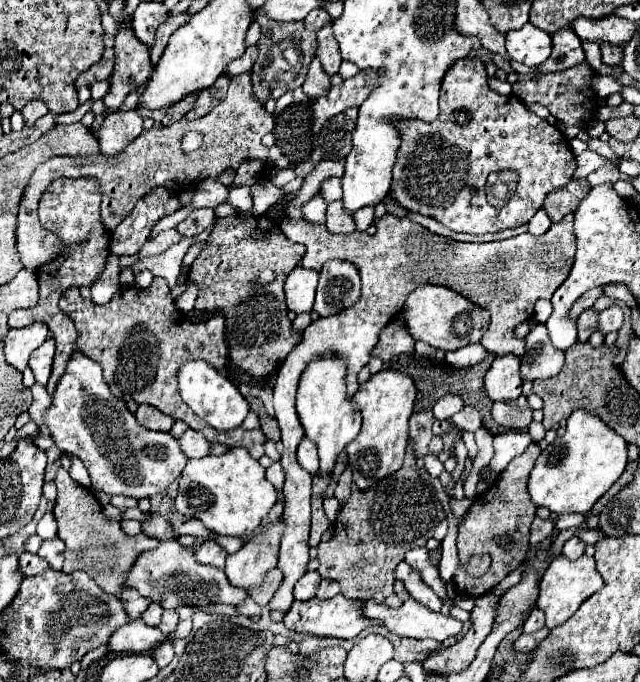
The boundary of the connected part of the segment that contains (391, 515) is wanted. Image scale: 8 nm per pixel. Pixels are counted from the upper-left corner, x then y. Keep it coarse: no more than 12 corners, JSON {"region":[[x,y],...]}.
{"region":[[402,469],[350,487],[322,579],[342,595],[398,607],[394,569],[446,517],[420,477]]}

